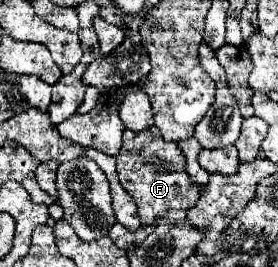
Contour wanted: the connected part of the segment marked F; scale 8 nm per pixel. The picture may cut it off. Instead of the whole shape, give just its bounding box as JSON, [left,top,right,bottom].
[117,128,201,226]

